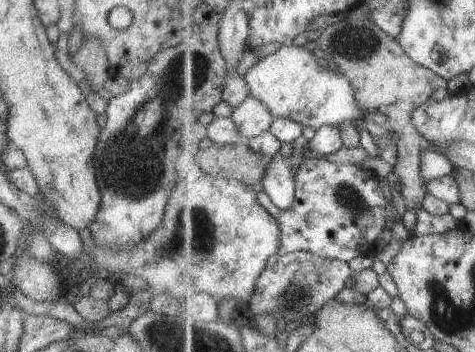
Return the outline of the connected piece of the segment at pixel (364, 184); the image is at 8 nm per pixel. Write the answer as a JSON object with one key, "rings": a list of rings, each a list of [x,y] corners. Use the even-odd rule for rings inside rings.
{"rings":[[[325,157],[305,159],[298,168],[297,194],[294,205],[290,209],[277,206],[272,196],[266,189],[264,190],[260,193],[260,203],[280,220],[280,229],[282,229],[283,246],[278,257],[292,252],[306,251],[330,259],[352,261],[357,255],[374,253],[374,247],[388,223],[388,209],[386,209],[388,197],[380,185],[380,178],[370,175],[370,171],[366,171],[362,165],[334,162]]]}

